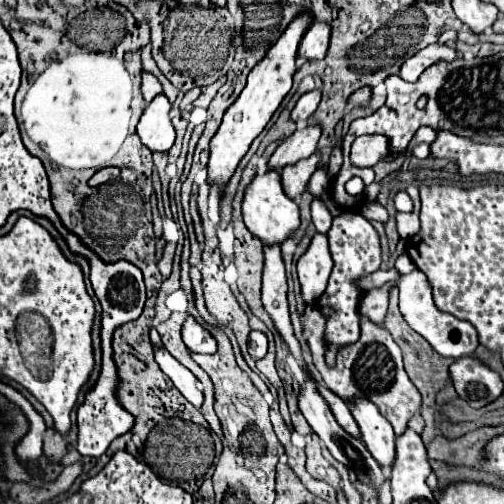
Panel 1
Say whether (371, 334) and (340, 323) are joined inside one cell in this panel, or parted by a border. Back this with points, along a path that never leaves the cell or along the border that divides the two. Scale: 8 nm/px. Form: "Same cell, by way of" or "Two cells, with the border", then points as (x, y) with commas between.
Two cells, with the border (336, 364), (336, 358), (338, 357), (338, 354), (342, 351), (342, 348), (355, 344), (360, 339), (361, 315)

